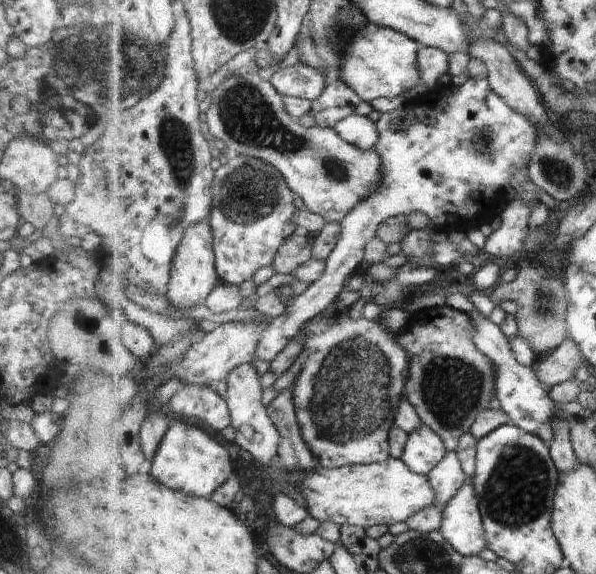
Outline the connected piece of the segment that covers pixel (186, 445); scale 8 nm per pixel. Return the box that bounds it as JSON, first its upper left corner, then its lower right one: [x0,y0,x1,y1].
[150,418,238,498]

